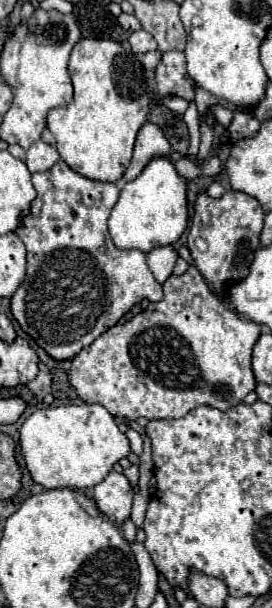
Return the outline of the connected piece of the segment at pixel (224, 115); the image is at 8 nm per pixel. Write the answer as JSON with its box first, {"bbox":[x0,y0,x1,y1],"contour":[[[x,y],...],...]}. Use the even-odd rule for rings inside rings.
{"bbox":[209,105,233,127],"contour":[[[211,105],[209,111],[215,115],[215,119],[217,119],[219,125],[229,127],[229,123],[231,123],[231,119],[233,119],[233,113],[231,113],[229,109],[225,109],[223,105]]]}

